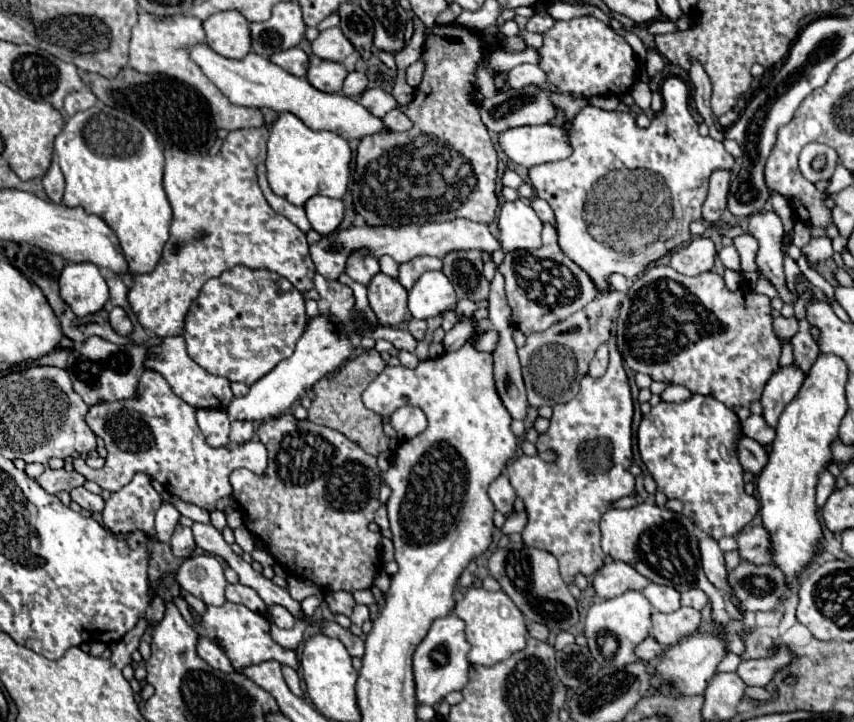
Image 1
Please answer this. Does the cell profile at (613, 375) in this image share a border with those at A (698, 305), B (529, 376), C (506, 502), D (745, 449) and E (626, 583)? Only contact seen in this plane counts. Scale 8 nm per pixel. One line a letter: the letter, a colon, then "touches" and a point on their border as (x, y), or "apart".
A: touches (618, 348)
B: touches (574, 396)
C: touches (510, 483)
D: apart
E: touches (596, 571)

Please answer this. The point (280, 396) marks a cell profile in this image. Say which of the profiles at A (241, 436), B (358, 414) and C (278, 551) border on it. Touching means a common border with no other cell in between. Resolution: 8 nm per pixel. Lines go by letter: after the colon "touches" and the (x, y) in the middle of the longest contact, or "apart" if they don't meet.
A: touches (244, 420)
B: touches (332, 372)
C: touches (274, 417)

